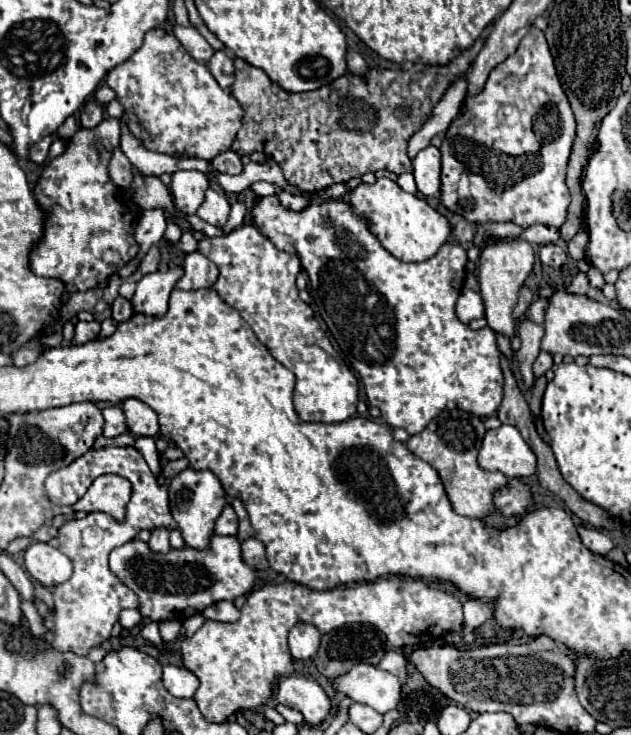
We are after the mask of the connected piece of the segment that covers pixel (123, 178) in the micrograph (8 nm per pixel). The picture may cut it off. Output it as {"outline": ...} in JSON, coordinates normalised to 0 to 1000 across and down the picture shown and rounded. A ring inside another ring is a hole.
{"outline":[[[189,199],[179,204],[176,220],[173,220],[173,239],[176,239],[179,250],[195,259],[201,259],[208,250],[208,223]]]}

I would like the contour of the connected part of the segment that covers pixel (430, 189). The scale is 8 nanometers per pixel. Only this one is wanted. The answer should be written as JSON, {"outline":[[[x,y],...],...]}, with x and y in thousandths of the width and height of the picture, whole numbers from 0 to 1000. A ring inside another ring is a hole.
{"outline":[[[677,199],[661,207],[655,218],[655,239],[661,248],[664,264],[674,269],[693,269],[696,267],[696,234],[699,234],[699,210],[696,201]]]}

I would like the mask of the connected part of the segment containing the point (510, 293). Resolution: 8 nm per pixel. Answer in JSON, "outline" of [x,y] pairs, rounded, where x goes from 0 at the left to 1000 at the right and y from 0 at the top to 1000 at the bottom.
{"outline":[[[788,329],[784,335],[769,335],[759,348],[759,389],[762,389],[762,405],[769,414],[769,433],[778,449],[788,454],[816,457],[816,435],[813,435],[813,419],[819,414],[819,397],[829,389],[832,378],[845,367],[845,337],[838,329]]]}

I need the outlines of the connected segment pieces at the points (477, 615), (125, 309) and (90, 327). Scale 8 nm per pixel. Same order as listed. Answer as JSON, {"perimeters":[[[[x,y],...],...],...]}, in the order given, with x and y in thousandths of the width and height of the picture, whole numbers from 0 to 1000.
{"perimeters":[[[[743,814],[737,822],[734,822],[734,833],[737,833],[737,849],[743,854],[759,854],[765,846],[772,846],[778,838],[781,838],[781,830],[784,830],[784,814],[772,816],[772,819],[762,819],[756,814]]],[[[185,403],[185,405],[182,405],[176,422],[179,422],[179,430],[176,430],[176,433],[179,433],[182,438],[198,438],[198,435],[204,435],[204,433],[211,430],[211,424],[214,424],[208,408],[201,408],[201,405],[195,405],[195,403]]],[[[147,435],[147,438],[125,438],[119,444],[119,460],[116,460],[116,465],[119,468],[135,468],[141,463],[151,463],[157,457],[157,449],[160,449],[160,444],[157,444],[154,435]]]]}

